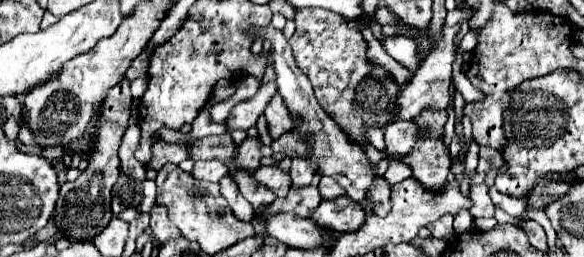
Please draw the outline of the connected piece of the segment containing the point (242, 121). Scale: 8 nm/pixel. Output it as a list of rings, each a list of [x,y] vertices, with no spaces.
[[[267,82],[267,84],[261,84],[259,92],[251,98],[251,100],[245,100],[245,102],[239,102],[229,118],[225,120],[225,126],[227,126],[227,134],[235,132],[235,130],[249,130],[255,126],[257,118],[263,114],[265,106],[267,106],[267,100],[271,100],[271,96],[277,92],[277,84],[275,82]]]

